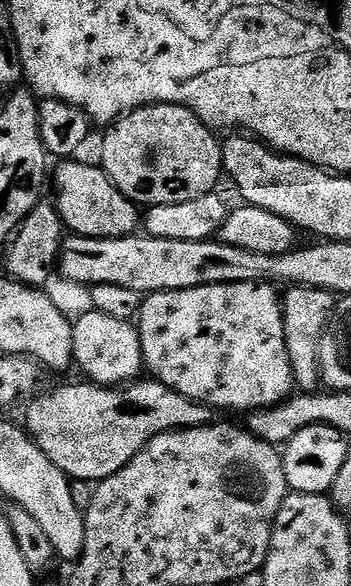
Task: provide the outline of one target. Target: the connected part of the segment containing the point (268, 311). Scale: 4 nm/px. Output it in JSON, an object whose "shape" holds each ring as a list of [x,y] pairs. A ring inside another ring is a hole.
{"shape":[[[222,283],[146,296],[137,316],[146,370],[169,389],[220,412],[250,413],[287,402],[296,385],[285,349],[281,295],[275,291],[278,290],[269,283]]]}

